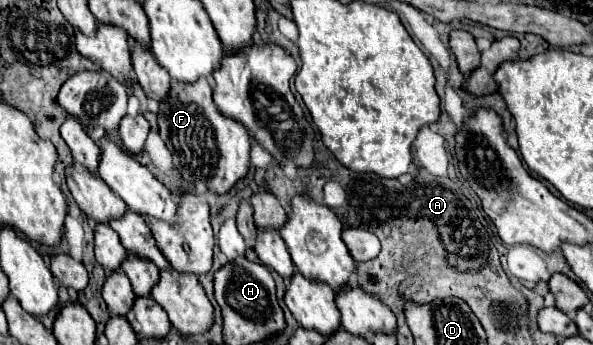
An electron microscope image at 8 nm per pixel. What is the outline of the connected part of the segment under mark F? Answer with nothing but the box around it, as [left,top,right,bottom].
[158,79,250,195]

